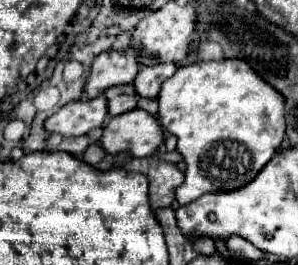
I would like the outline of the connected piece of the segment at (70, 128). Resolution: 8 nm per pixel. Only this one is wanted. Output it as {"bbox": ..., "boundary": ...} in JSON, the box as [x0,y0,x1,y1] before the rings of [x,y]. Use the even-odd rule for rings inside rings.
{"bbox":[45,97,109,137],"boundary":[[[95,97],[95,99],[77,99],[63,105],[57,113],[53,113],[45,121],[45,129],[49,133],[59,133],[63,137],[79,137],[87,135],[91,129],[101,127],[109,117],[107,99]]]}

